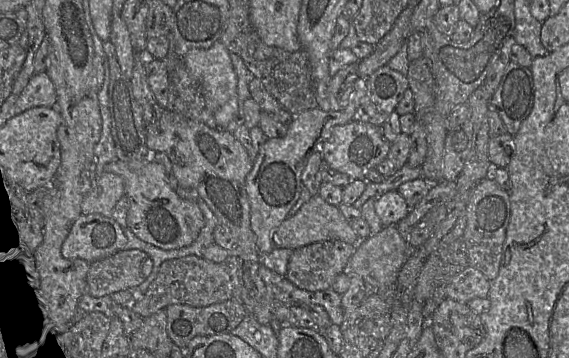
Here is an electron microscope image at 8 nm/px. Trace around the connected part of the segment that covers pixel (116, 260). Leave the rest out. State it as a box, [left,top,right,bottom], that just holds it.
[86,250,152,298]

